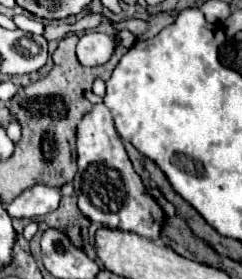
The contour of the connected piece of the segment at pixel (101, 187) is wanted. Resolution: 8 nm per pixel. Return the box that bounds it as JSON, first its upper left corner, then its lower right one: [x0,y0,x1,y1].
[73,104,165,240]

